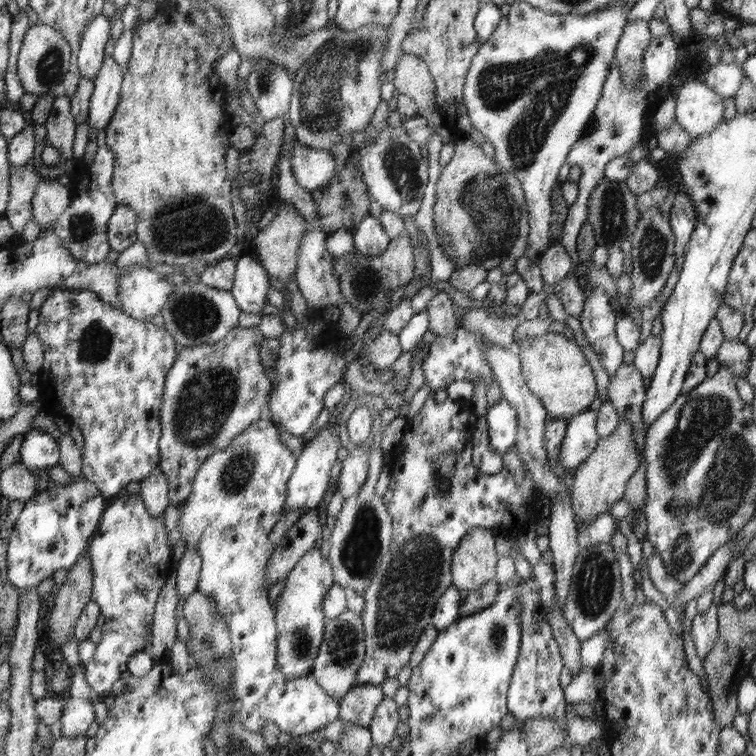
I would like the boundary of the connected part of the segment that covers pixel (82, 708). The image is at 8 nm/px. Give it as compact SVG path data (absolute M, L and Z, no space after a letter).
M70 697L64 707L62 735L66 737L86 736L89 726L95 722L94 705L88 697Z

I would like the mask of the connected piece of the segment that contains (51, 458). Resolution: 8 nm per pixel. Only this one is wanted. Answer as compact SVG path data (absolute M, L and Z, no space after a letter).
M33 428L24 435L19 460L28 470L54 466L58 462L58 442L46 431Z

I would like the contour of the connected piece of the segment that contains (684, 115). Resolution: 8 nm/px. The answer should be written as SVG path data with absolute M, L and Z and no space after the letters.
M686 81L675 98L676 123L694 139L710 134L725 120L725 98L705 82Z

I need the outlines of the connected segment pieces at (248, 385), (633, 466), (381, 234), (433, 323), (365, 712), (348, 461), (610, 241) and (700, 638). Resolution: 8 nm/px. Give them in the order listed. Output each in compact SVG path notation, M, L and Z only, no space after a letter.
M236 326L226 336L212 344L185 347L176 358L166 375L166 388L160 407L161 433L159 438L159 469L168 481L169 502L182 506L193 490L193 480L202 463L213 454L222 450L254 423L268 420L273 415L269 407L272 398L272 382L266 376L266 368L260 364L264 336L257 326L244 328Z
M625 416L618 423L617 430L606 438L601 438L592 454L574 470L571 484L572 507L578 524L596 518L625 497L626 483L639 467L639 456L632 435L632 421Z
M369 215L356 226L353 242L358 253L374 258L384 254L392 241L381 221Z
M440 291L435 295L425 309L429 316L429 330L440 336L448 336L459 327L456 306L448 294Z
M356 685L344 699L340 700L340 719L346 723L370 727L376 706L385 694L381 685Z
M360 444L360 448L354 453L348 453L344 460L336 489L345 500L360 493L366 482L369 471L369 448Z
M604 177L596 185L587 202L587 222L590 222L594 230L596 246L610 249L612 246L620 246L622 242L629 240L641 218L636 199L637 194L630 190L626 181L610 180Z
M713 604L706 612L698 613L690 626L691 637L701 660L704 660L713 651L719 637L717 608L718 606Z

